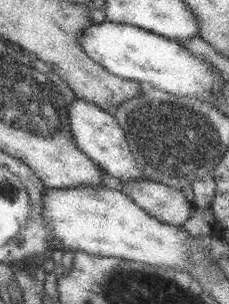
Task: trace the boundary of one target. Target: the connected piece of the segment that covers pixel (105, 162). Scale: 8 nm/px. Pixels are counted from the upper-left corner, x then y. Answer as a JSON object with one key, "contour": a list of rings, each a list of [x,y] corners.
{"contour":[[[78,98],[68,103],[67,108],[72,137],[80,151],[83,151],[103,171],[120,180],[143,179],[142,170],[129,152],[126,132],[109,111]]]}

